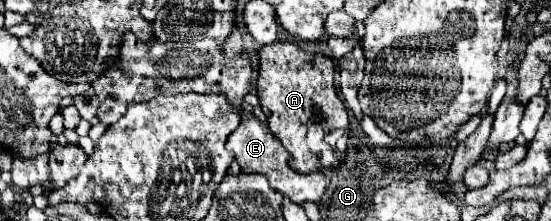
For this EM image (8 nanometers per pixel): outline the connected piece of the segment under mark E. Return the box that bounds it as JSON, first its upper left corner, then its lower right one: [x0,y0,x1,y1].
[227,114,325,204]

